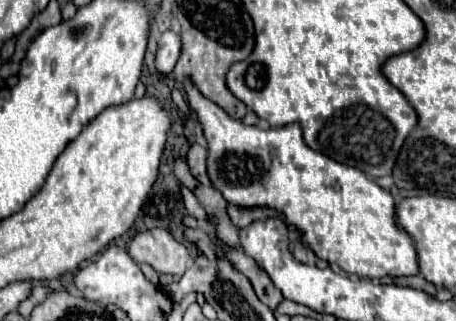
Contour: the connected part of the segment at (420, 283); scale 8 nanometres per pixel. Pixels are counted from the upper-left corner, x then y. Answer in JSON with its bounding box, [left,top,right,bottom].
[395,276,435,296]

